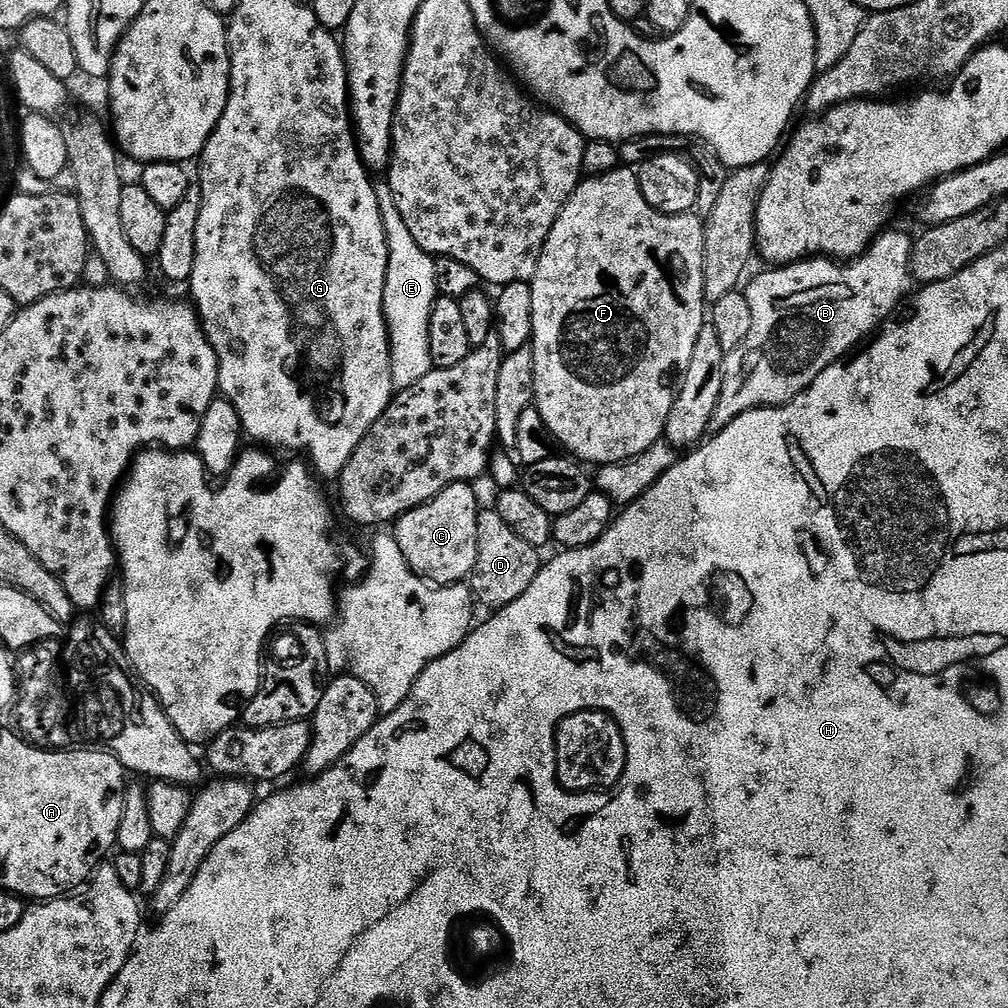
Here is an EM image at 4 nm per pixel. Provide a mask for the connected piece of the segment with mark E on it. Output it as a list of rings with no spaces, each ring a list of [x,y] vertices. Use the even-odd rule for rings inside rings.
[[[378,178],[373,184],[388,243],[384,320],[388,324],[388,349],[392,352],[392,386],[399,390],[414,386],[414,382],[426,378],[426,374],[434,370],[430,350],[430,314],[438,295],[434,276],[436,261],[429,252],[422,250],[422,246],[418,246],[418,242],[414,242],[414,234],[410,234],[406,222],[402,222],[402,214],[398,214],[394,206],[394,194],[388,180]]]

